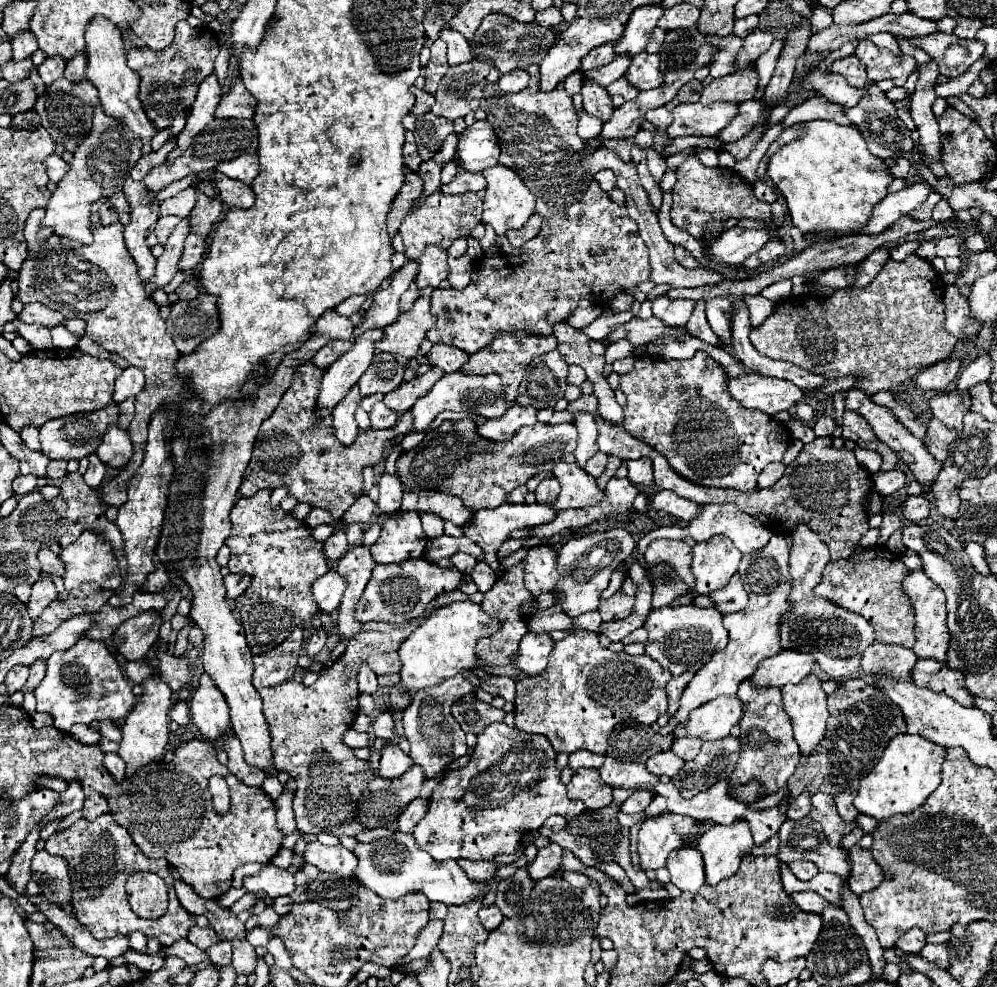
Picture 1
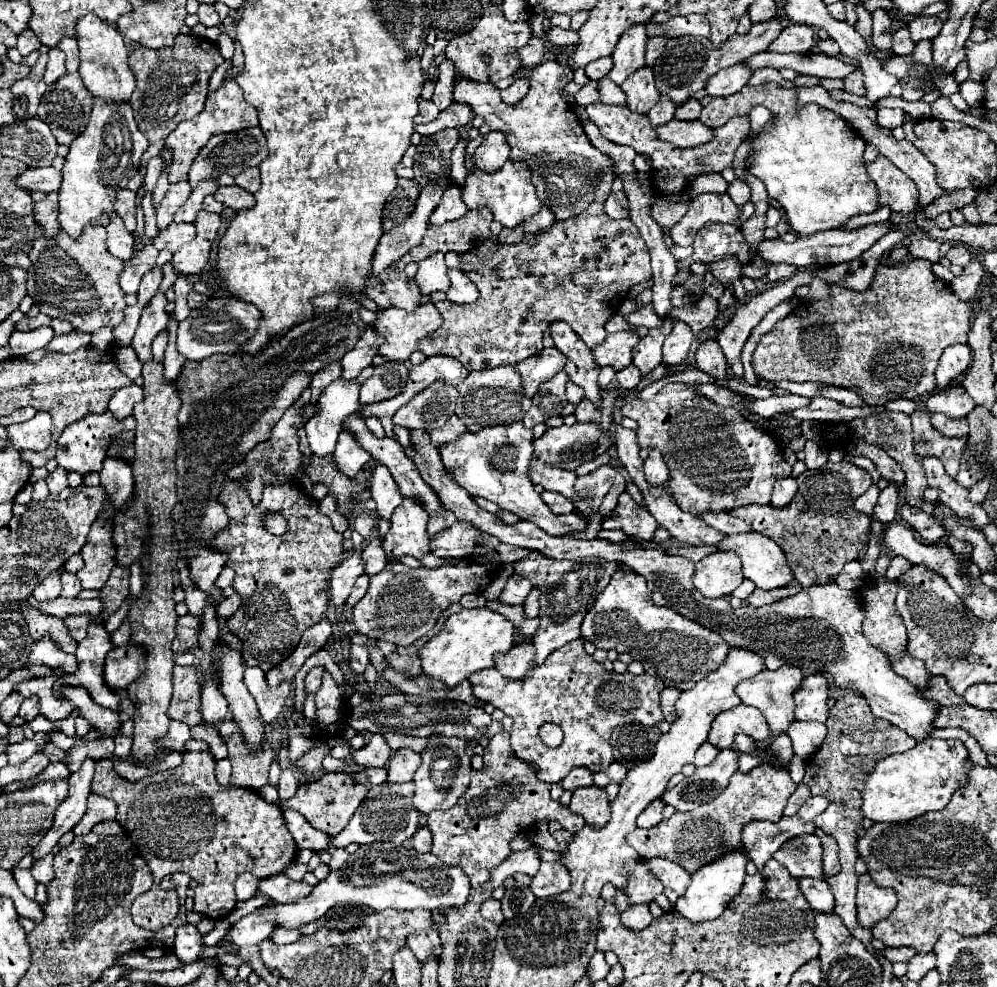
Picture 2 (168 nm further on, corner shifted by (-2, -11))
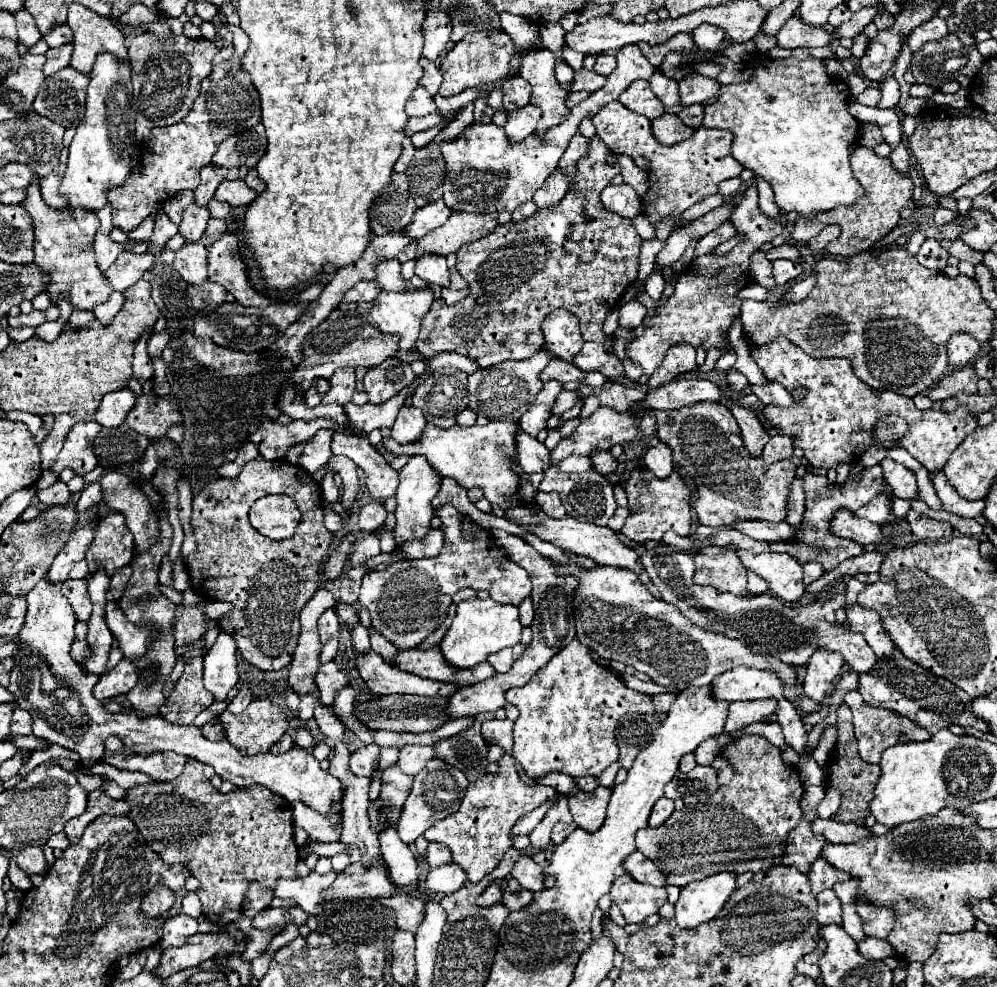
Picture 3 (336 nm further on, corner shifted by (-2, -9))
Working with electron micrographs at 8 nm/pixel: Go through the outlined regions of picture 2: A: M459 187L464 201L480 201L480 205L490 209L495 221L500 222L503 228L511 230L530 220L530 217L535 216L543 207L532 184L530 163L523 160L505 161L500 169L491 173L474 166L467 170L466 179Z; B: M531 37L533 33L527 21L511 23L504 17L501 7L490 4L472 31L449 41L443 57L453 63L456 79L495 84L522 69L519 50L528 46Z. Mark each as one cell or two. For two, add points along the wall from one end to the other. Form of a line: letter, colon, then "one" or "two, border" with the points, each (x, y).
A: one
B: one

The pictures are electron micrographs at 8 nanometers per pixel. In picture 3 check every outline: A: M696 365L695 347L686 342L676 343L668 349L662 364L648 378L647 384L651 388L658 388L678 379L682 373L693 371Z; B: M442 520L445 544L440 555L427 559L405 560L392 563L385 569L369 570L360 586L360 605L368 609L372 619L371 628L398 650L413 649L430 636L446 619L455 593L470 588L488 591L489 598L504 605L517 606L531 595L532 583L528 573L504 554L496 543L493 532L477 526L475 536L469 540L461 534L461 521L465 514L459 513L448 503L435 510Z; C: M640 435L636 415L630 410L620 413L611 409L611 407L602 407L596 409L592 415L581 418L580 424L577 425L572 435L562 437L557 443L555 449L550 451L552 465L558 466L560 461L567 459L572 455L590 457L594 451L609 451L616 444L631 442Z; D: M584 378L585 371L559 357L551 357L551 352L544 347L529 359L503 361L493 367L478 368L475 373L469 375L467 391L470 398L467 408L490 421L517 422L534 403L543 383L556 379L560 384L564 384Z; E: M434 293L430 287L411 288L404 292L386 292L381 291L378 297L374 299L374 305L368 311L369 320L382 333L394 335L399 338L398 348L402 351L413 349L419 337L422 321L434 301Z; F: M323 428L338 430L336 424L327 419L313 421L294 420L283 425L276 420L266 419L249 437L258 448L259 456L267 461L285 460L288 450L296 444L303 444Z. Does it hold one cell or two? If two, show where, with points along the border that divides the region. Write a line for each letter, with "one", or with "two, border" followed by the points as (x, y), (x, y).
A: one
B: one
C: one
D: two, border (551, 357), (539, 372), (539, 380), (542, 384)
E: one
F: one

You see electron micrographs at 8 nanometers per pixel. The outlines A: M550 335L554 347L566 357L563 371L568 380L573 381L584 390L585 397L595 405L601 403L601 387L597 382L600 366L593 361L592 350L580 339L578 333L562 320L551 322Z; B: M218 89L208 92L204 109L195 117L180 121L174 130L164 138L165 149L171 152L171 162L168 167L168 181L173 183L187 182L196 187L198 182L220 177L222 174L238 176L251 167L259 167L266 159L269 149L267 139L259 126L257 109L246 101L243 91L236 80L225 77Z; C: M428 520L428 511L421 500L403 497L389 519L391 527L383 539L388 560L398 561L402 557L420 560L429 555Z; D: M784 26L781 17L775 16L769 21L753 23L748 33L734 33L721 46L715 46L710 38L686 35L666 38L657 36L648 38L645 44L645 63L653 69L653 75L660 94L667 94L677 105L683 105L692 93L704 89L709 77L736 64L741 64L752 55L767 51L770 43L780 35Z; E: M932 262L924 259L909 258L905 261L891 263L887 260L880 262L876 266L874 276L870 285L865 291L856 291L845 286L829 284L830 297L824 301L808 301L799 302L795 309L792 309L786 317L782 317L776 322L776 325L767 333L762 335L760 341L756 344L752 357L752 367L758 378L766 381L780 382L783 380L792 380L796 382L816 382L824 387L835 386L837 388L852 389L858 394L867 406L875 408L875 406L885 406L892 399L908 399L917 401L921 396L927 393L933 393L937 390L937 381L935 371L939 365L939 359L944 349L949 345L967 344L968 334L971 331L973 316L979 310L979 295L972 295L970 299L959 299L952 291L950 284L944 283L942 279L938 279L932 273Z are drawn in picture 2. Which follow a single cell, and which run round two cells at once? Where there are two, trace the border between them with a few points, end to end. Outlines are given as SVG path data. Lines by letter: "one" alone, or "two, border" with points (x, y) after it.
A: one
B: two, border (258, 126), (214, 135), (191, 163), (188, 182)
C: one
D: two, border (668, 38), (663, 50), (651, 67)
E: one

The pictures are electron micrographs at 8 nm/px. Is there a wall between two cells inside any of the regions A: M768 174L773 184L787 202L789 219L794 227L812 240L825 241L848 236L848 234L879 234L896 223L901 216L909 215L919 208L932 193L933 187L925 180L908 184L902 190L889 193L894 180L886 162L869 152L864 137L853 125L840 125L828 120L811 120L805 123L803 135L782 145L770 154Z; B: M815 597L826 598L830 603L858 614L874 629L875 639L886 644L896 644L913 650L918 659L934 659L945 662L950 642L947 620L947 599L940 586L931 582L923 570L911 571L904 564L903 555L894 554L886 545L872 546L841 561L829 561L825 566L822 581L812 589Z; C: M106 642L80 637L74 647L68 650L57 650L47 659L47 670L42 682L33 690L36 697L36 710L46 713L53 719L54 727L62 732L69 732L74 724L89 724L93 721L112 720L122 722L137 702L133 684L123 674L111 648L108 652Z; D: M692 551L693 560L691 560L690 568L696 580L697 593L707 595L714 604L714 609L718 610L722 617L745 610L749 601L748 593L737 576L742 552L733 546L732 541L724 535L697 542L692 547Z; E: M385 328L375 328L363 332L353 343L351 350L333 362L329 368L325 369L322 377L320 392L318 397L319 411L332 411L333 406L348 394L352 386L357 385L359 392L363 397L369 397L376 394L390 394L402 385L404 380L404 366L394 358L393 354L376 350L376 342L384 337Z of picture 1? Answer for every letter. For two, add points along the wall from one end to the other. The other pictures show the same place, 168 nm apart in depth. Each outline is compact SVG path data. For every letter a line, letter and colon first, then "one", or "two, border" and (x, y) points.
A: two, border (889, 193), (872, 209), (868, 223), (861, 232)
B: two, border (910, 570), (902, 582), (902, 588), (909, 598), (913, 609), (915, 643), (911, 649)
C: one
D: two, border (736, 574), (723, 586), (706, 594)
E: two, border (376, 350), (366, 369), (357, 379), (357, 384)

